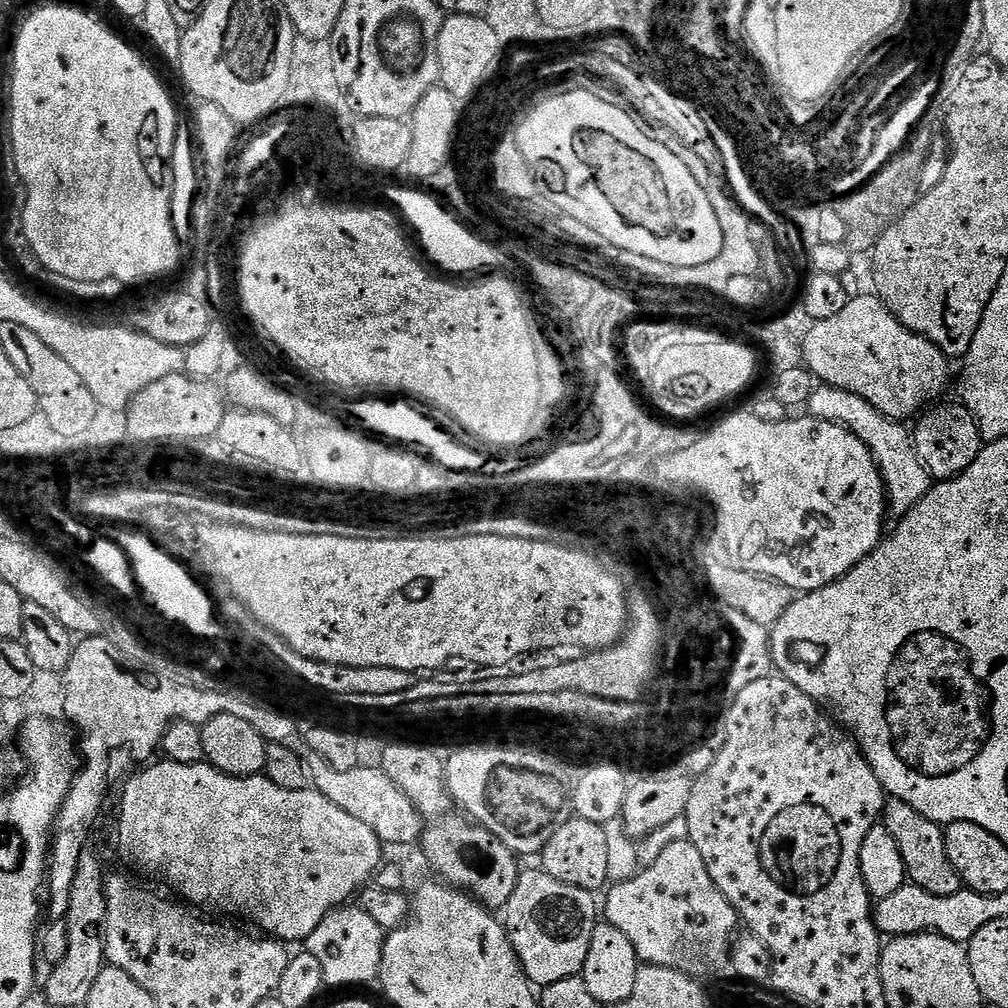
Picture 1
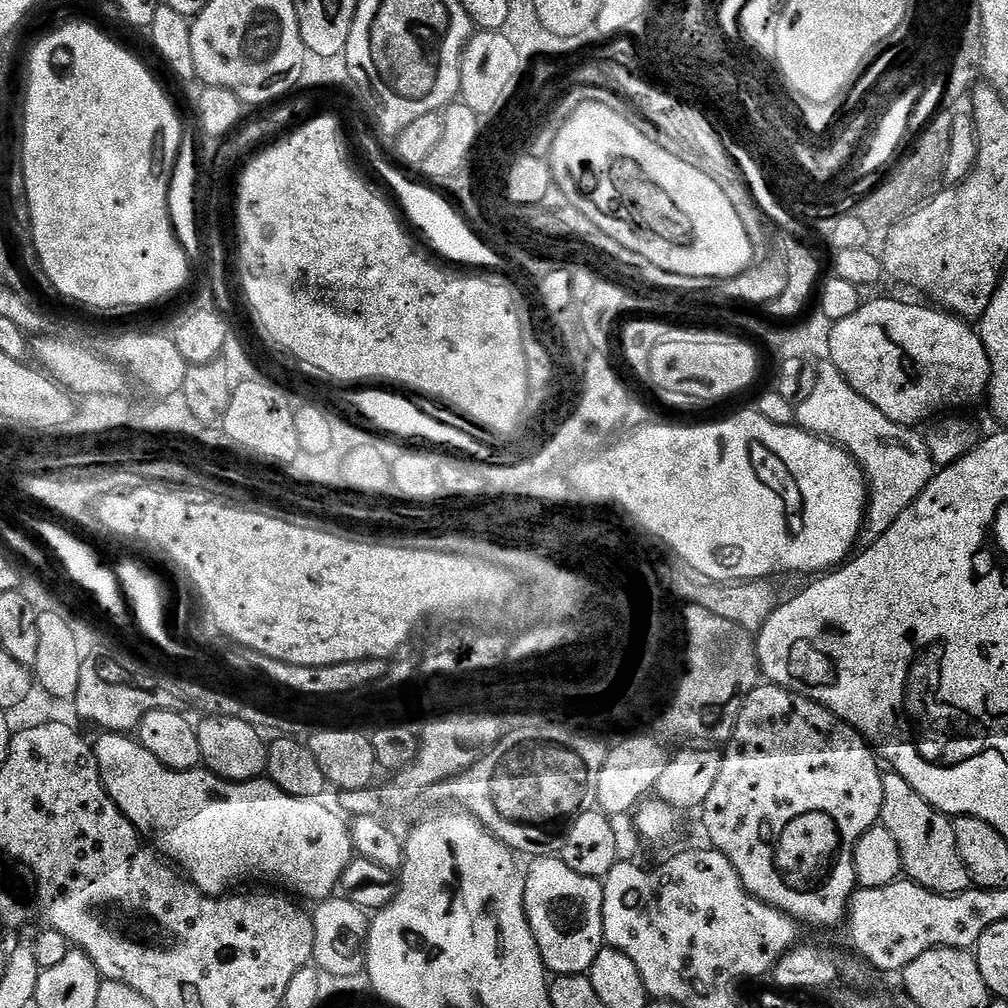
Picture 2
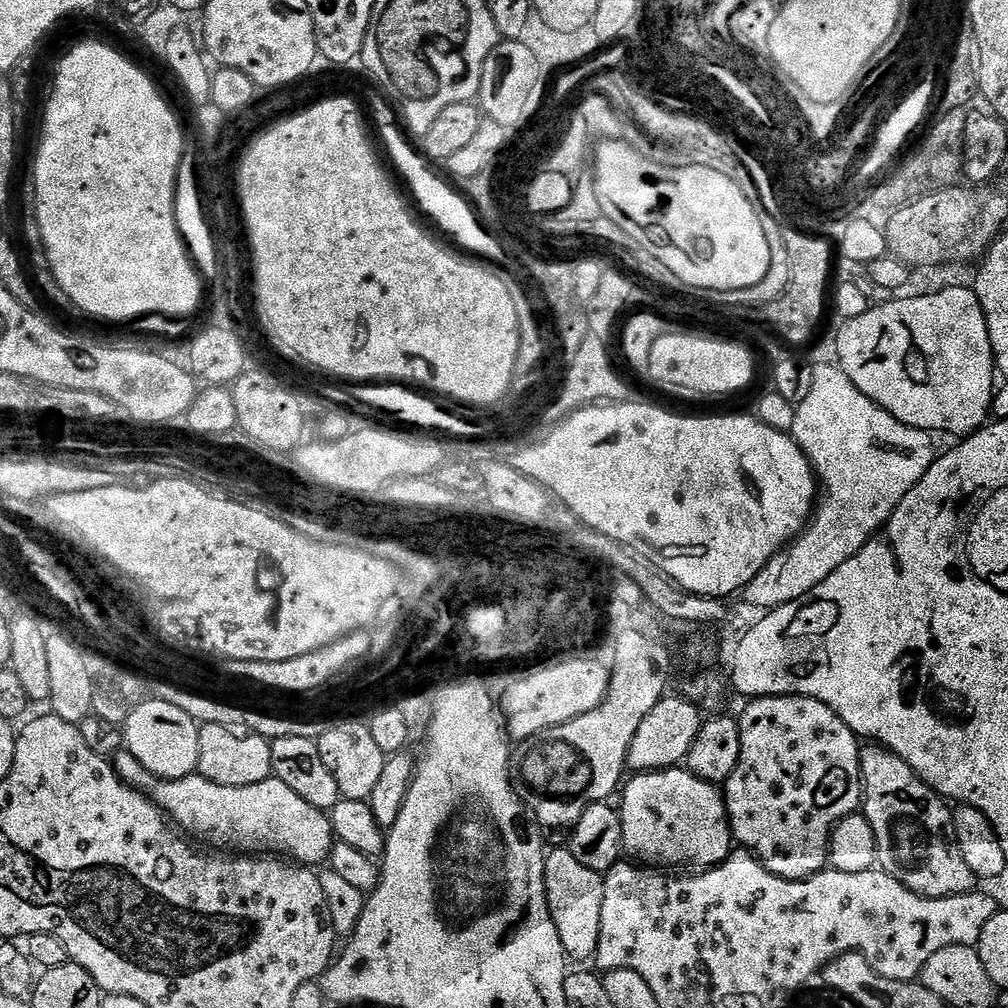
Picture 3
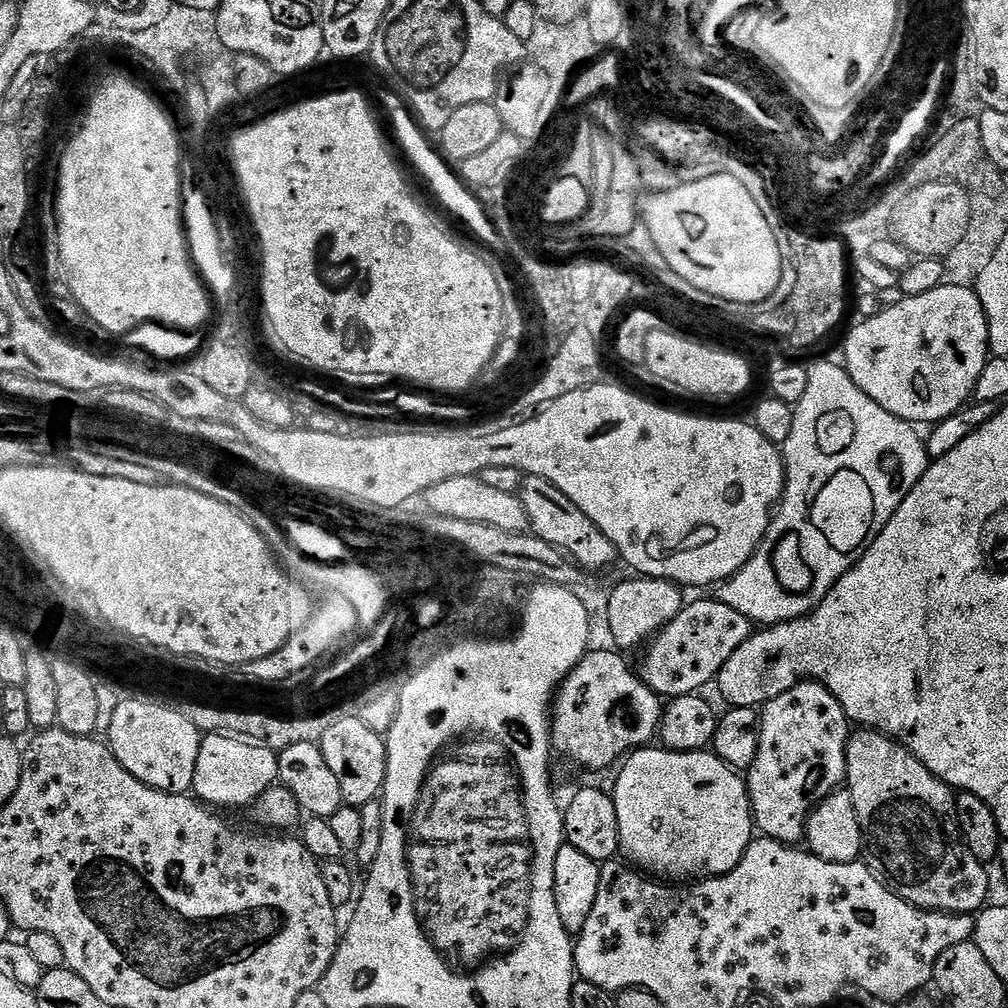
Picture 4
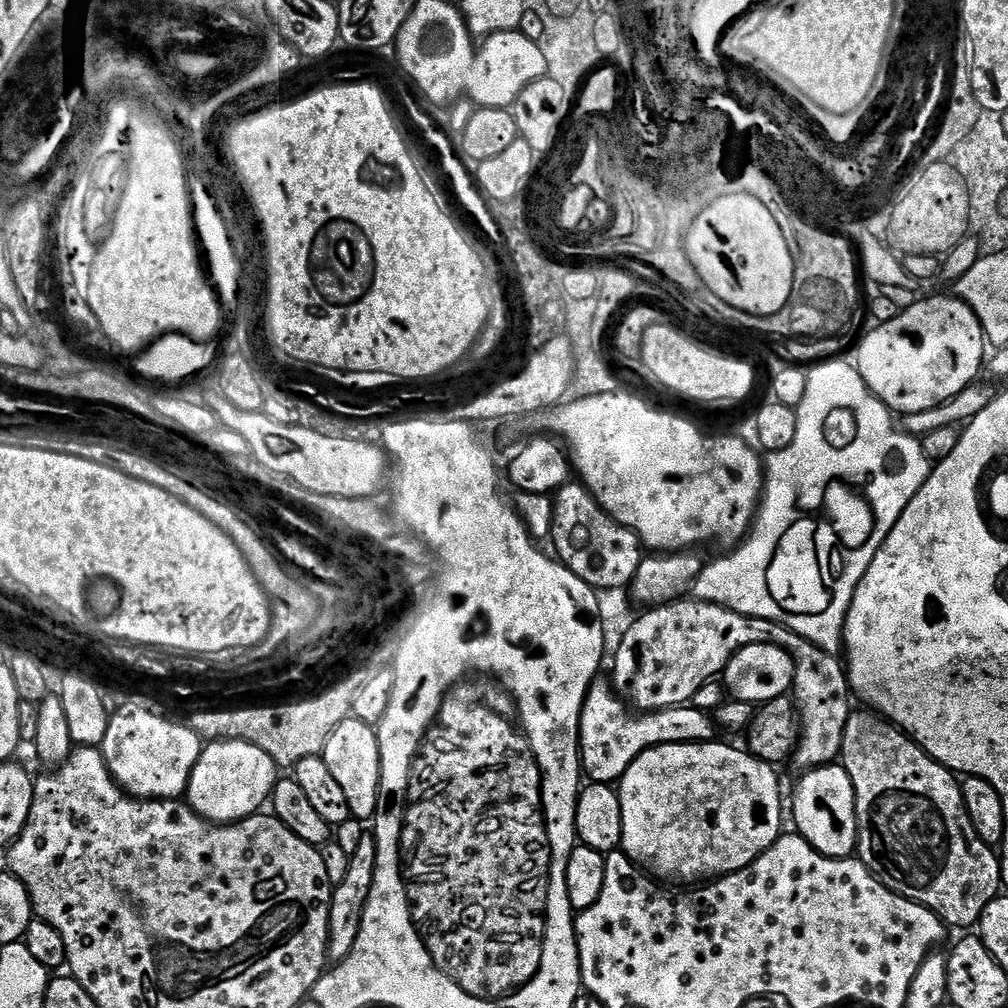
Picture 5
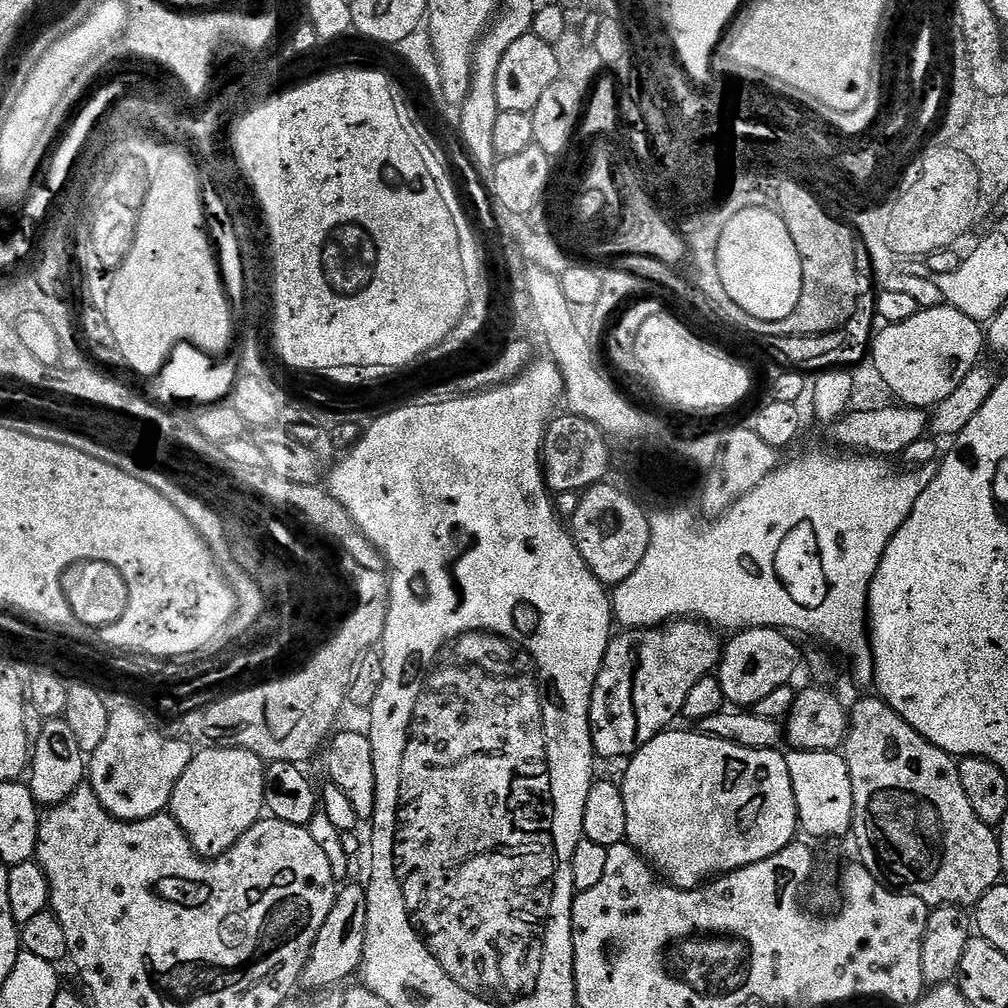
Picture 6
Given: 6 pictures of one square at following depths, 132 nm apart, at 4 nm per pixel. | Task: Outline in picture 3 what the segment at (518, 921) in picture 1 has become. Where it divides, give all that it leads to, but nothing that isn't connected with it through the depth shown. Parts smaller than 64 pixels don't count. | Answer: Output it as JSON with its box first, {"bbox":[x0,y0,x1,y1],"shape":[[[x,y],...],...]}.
{"bbox":[544,846,604,960],"shape":[[[566,846],[547,853],[544,858],[544,885],[550,918],[558,930],[558,938],[564,947],[565,957],[584,960],[593,955],[598,946],[598,934],[602,930],[602,894],[604,878],[574,858]]]}

